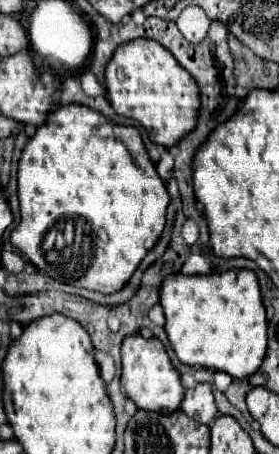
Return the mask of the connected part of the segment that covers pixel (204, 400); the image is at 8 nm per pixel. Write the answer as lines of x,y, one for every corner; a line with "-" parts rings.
199,383
195,389
187,389
185,399
181,403
181,411
187,413
187,417
191,417
193,421
209,425
219,415
211,393
211,385

